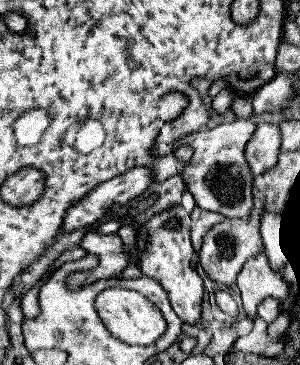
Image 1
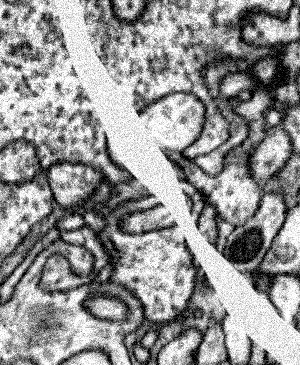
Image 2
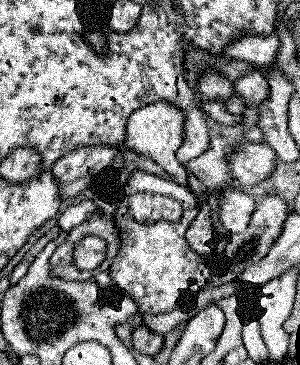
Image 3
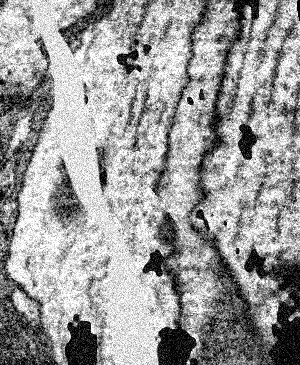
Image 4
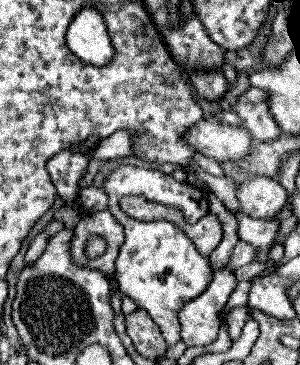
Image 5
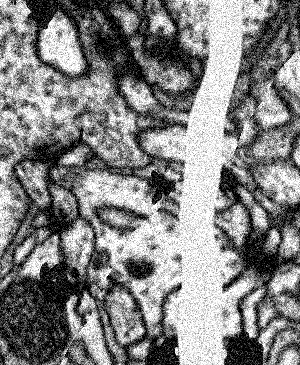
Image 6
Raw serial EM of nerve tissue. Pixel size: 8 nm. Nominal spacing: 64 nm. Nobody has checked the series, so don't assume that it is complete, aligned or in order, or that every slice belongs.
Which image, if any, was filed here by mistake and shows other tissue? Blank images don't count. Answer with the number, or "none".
4

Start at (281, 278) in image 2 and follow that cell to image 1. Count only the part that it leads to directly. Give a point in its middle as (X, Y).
(269, 311)

